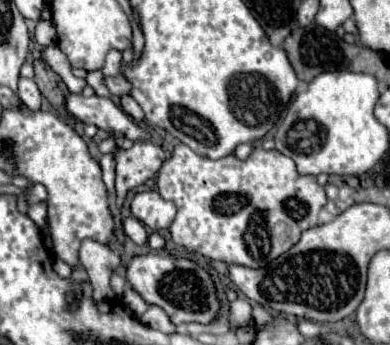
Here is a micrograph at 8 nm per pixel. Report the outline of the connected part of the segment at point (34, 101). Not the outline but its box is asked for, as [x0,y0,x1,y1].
[18,77,42,111]

